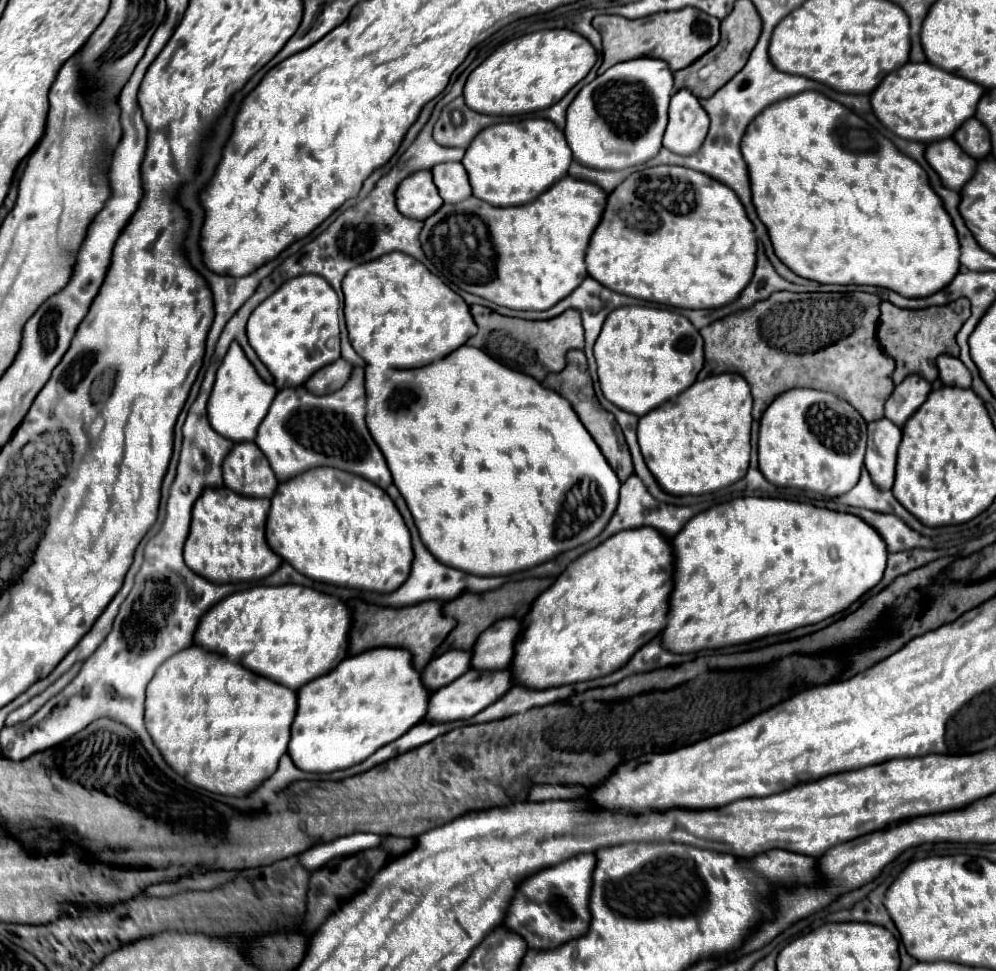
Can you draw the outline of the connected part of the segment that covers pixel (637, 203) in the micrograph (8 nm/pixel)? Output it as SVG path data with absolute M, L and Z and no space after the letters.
M674 165L646 167L646 169L632 173L608 195L606 209L602 213L598 227L592 233L584 261L586 261L588 275L592 279L596 279L604 287L610 287L612 291L618 291L622 295L630 295L636 299L662 303L662 305L670 305L670 307L682 307L682 309L714 309L714 307L722 307L722 305L734 301L734 297L740 295L740 291L746 287L746 283L750 283L754 265L756 265L756 235L754 235L754 225L746 217L746 211L744 211L742 203L738 201L736 193L730 187L726 187L724 183L718 183L716 179L712 179L700 171L688 169L688 167L674 167Z

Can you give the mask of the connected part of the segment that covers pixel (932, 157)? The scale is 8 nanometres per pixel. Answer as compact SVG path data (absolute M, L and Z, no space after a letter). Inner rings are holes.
M942 139L926 145L926 161L940 175L942 185L960 191L974 175L976 161L966 155L954 139Z

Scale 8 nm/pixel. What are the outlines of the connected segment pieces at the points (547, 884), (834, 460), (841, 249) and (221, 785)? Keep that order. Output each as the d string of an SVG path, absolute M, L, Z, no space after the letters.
M574 855L574 859L558 863L558 867L550 867L550 871L538 871L538 875L534 875L534 879L526 879L526 883L518 887L518 895L510 899L510 915L506 915L502 925L516 931L528 943L528 949L536 951L556 949L570 939L586 935L590 927L588 897L594 865L594 855Z
M794 387L778 395L762 413L758 461L762 475L778 487L844 495L858 483L866 451L866 421L834 393Z
M806 91L798 93L794 97L788 97L784 101L772 103L766 107L762 113L754 117L754 121L748 125L744 137L742 137L742 157L748 167L748 177L750 177L750 189L752 189L752 203L756 207L756 213L760 221L766 225L772 247L776 257L792 269L796 275L804 279L812 279L818 283L836 283L836 285L874 285L874 287L884 287L892 289L904 297L928 297L940 289L944 289L950 279L958 273L960 267L960 247L958 247L958 237L952 225L950 215L942 207L942 201L938 195L930 189L928 175L926 171L908 155L900 153L890 139L886 139L882 133L874 131L864 119L860 119L856 113L846 109L844 105L828 99L826 95L818 91Z
M186 647L178 653L174 653L170 659L166 659L156 675L152 677L150 685L148 685L148 691L146 691L146 729L150 731L152 739L154 739L154 745L160 749L162 757L166 759L166 763L176 771L180 773L184 779L188 779L190 783L202 787L202 789L208 789L212 793L220 793L220 795L230 795L230 797L244 797L248 793L252 793L262 781L266 781L278 767L278 759L286 753L288 749L288 741L290 741L290 725L294 721L294 715L296 715L296 693L290 691L288 687L282 687L280 683L274 683L270 679L262 679L262 675L254 675L250 671L246 671L246 667L242 667L240 663L234 663L230 659L224 659L224 655L218 655L218 653L210 653L202 647Z

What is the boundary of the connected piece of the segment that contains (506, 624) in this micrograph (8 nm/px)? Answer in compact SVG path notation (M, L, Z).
M506 617L486 629L474 647L472 667L476 669L504 669L510 667L514 643L522 631L522 621Z

